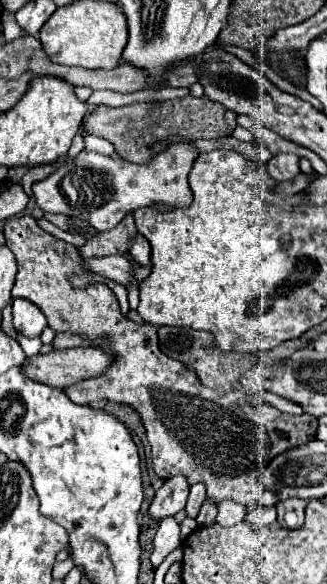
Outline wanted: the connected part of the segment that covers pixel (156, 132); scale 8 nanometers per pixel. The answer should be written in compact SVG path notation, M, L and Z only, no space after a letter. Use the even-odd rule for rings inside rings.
M183 97L173 101L161 101L161 103L133 103L125 107L93 107L93 111L87 115L85 131L97 137L109 139L119 157L135 163L147 163L153 153L149 151L149 145L155 141L167 141L173 137L195 141L195 139L219 139L229 137L233 129L237 127L237 115L221 103L215 103L207 97Z

